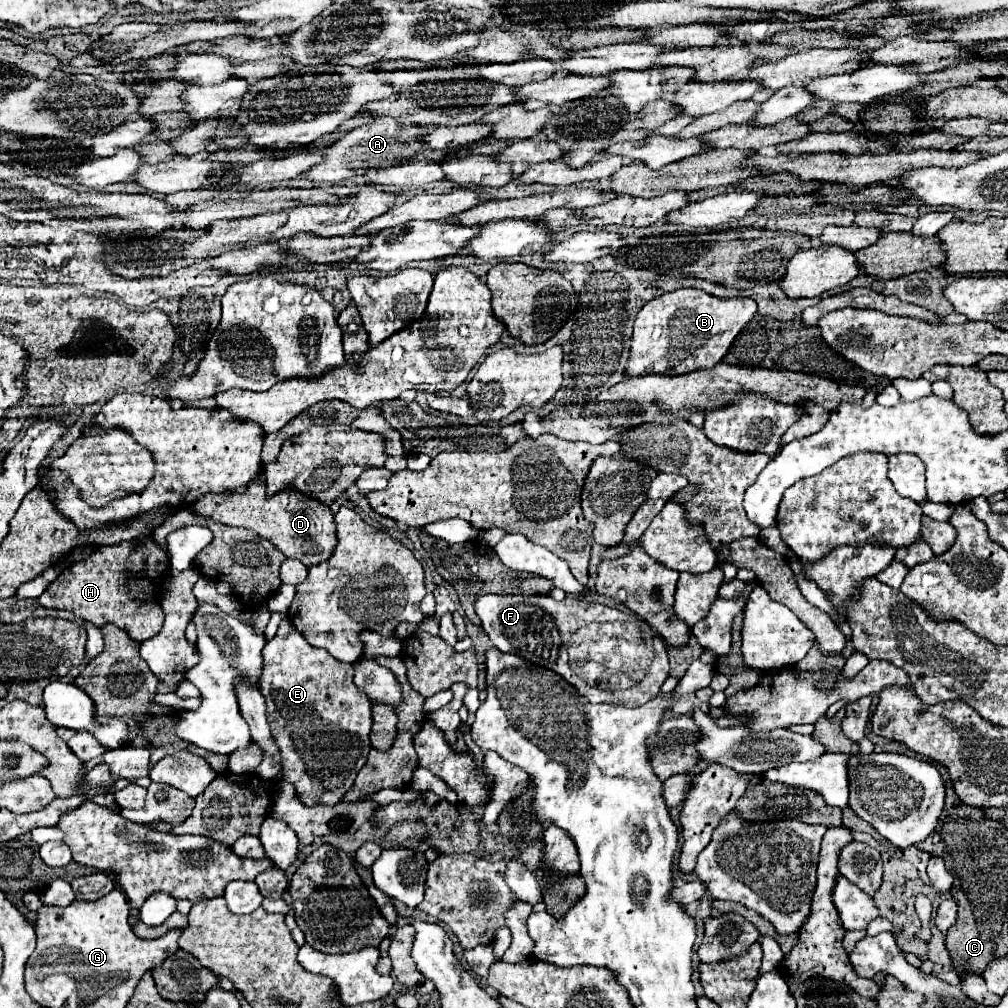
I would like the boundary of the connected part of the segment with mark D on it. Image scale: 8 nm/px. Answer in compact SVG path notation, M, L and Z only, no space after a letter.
M259 475L259 481L251 481L251 489L243 493L243 497L235 493L203 495L193 503L191 511L203 517L215 519L223 525L253 529L261 537L269 539L275 547L279 547L279 551L285 557L299 559L305 567L313 567L327 561L327 557L331 557L337 547L337 531L335 531L333 513L329 507L319 505L317 501L311 501L309 497L303 497L293 489L283 491L275 497L267 497L263 475Z

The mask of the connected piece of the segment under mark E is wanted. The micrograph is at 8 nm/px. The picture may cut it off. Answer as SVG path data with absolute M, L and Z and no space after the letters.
M283 619L277 627L277 635L263 647L263 677L259 689L267 703L267 719L273 729L273 737L281 749L283 779L297 789L297 797L303 805L337 805L353 785L359 769L369 755L369 731L371 731L371 701L353 683L353 665L335 661L327 651L307 645L301 633Z

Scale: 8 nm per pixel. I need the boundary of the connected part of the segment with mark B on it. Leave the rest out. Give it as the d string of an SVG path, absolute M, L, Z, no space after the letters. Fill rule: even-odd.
M677 289L649 301L637 315L625 375L685 375L723 361L739 331L757 313L753 299L719 299L699 289Z

